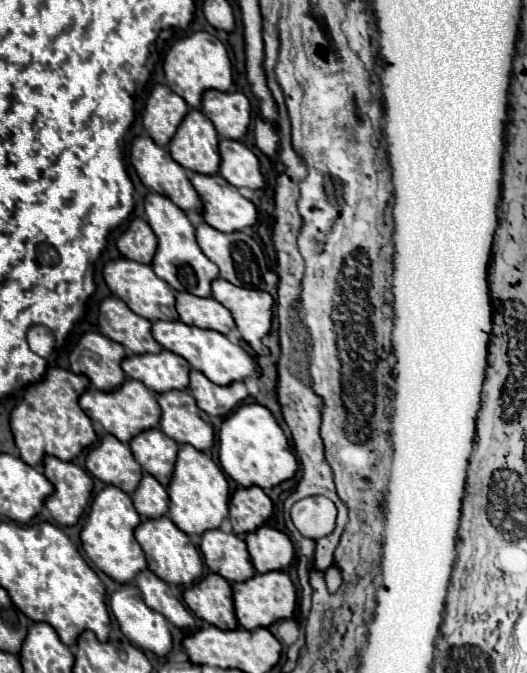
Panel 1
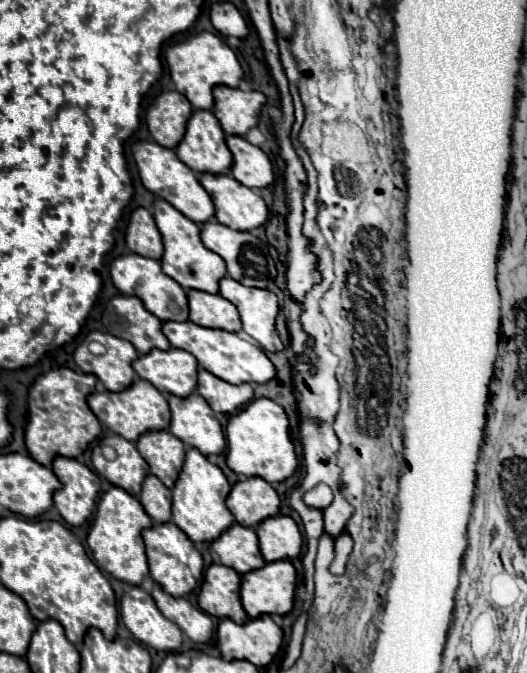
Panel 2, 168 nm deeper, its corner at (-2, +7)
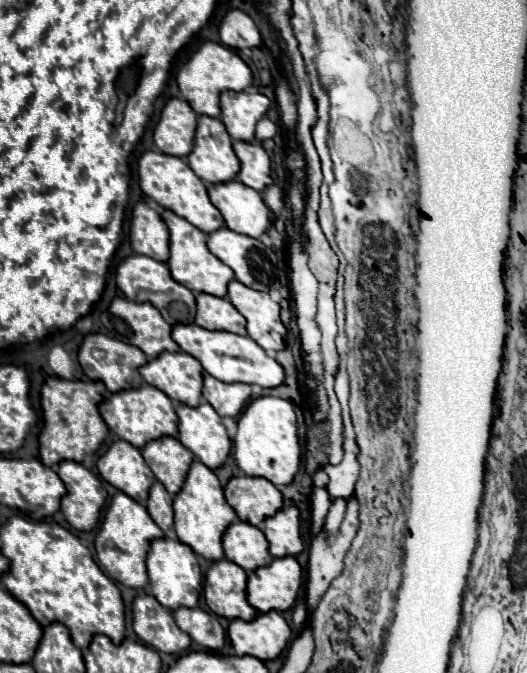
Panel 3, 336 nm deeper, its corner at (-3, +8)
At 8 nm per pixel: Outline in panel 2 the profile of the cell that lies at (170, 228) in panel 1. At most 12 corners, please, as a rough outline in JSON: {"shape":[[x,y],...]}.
{"shape":[[157,198],[161,268],[185,290],[217,294],[227,274],[199,226]]}

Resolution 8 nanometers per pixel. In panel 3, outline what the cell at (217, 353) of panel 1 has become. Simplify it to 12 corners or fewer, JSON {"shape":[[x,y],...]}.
{"shape":[[176,325],[172,339],[224,383],[278,387],[282,365],[250,337]]}

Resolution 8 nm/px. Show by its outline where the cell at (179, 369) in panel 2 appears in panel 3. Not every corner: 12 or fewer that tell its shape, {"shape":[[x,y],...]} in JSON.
{"shape":[[162,353],[140,367],[148,385],[188,407],[200,405],[200,361]]}

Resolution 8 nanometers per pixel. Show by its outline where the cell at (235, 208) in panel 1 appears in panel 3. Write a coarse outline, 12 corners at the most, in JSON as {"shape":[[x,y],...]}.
{"shape":[[240,181],[206,183],[228,229],[260,237],[270,209]]}

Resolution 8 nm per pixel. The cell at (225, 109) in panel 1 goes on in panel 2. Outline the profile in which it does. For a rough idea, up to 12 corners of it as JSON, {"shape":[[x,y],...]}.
{"shape":[[229,86],[213,88],[213,114],[225,134],[257,126],[265,96]]}

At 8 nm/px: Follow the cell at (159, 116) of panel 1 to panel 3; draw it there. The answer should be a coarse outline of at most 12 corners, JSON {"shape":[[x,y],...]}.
{"shape":[[170,99],[154,129],[154,143],[174,157],[194,147],[196,113]]}

